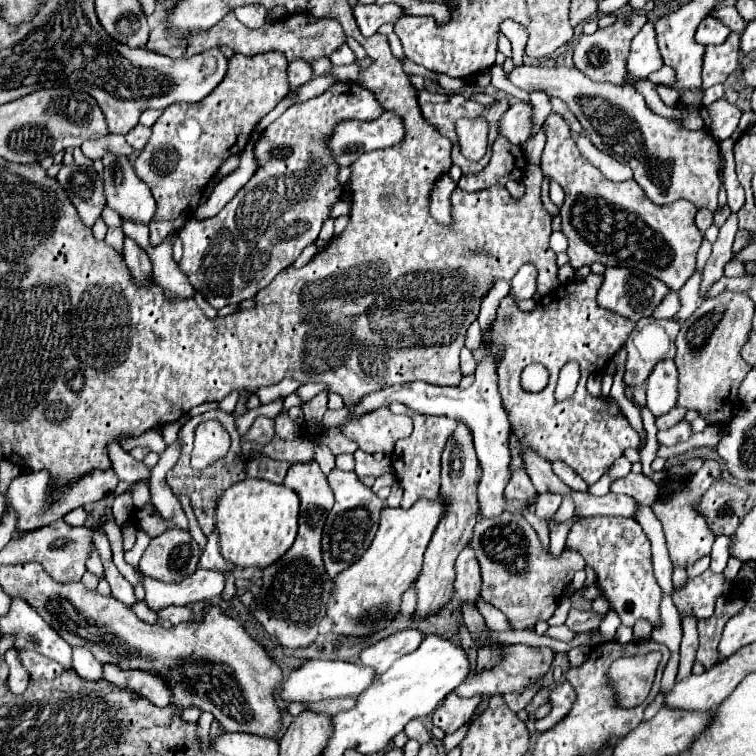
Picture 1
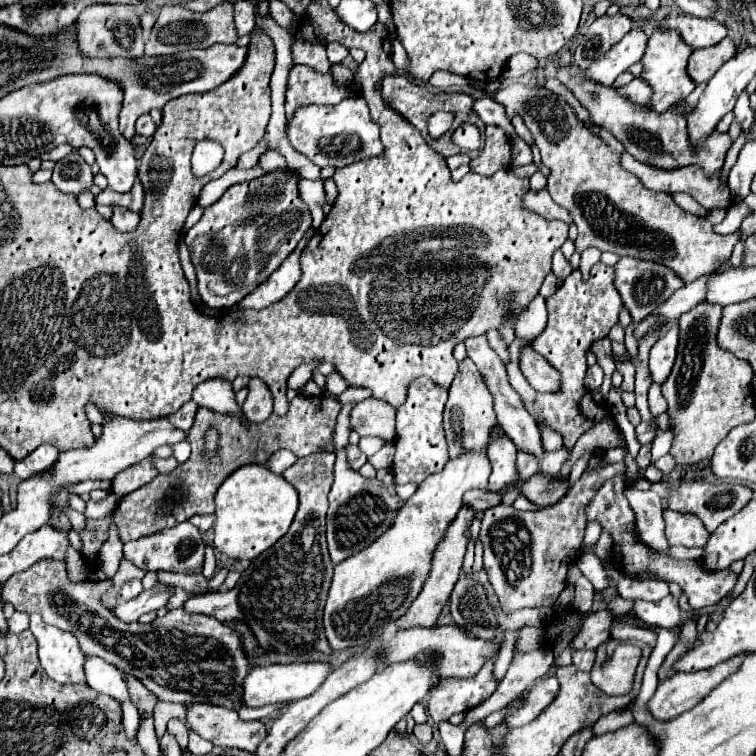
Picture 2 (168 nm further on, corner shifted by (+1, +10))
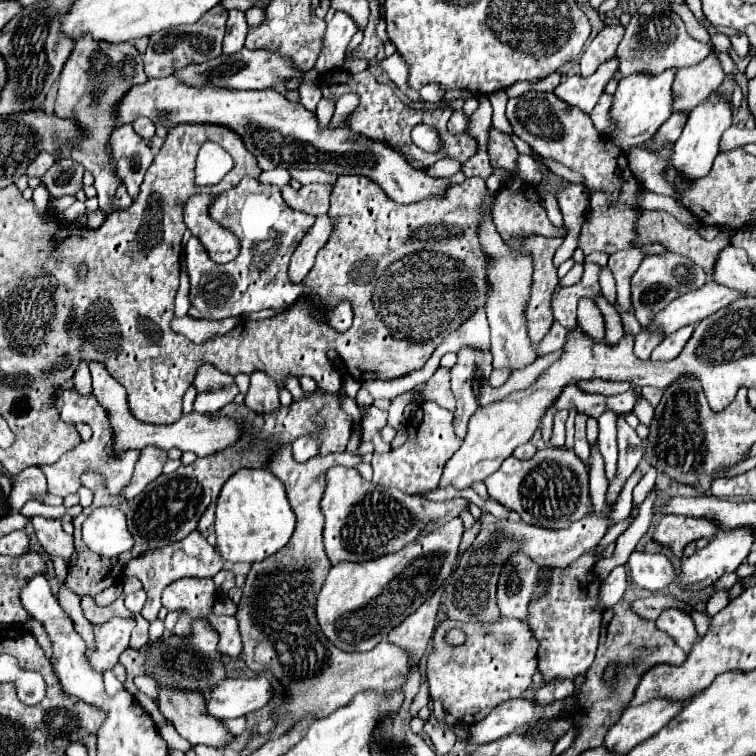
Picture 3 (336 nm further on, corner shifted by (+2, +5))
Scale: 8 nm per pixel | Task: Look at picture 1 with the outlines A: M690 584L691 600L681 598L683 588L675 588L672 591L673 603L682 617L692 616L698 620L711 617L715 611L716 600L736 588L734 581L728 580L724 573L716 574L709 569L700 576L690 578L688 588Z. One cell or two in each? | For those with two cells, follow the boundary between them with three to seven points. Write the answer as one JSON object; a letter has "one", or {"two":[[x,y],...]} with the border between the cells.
{"A":"one"}

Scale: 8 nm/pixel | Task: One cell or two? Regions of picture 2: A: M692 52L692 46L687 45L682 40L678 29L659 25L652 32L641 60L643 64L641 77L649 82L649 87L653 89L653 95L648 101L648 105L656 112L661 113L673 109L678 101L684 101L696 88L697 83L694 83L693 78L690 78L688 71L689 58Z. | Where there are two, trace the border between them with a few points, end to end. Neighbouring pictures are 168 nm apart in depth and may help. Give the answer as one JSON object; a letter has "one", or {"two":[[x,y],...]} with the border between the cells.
{"A":"one"}

